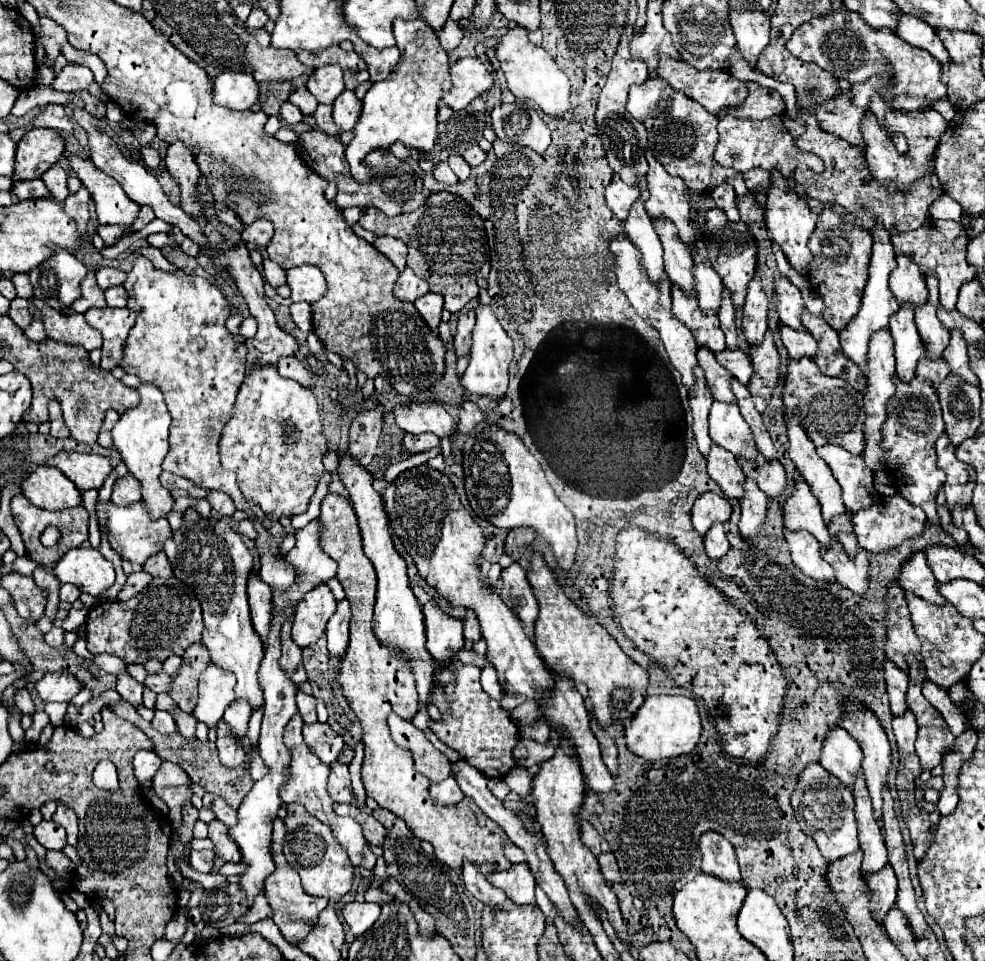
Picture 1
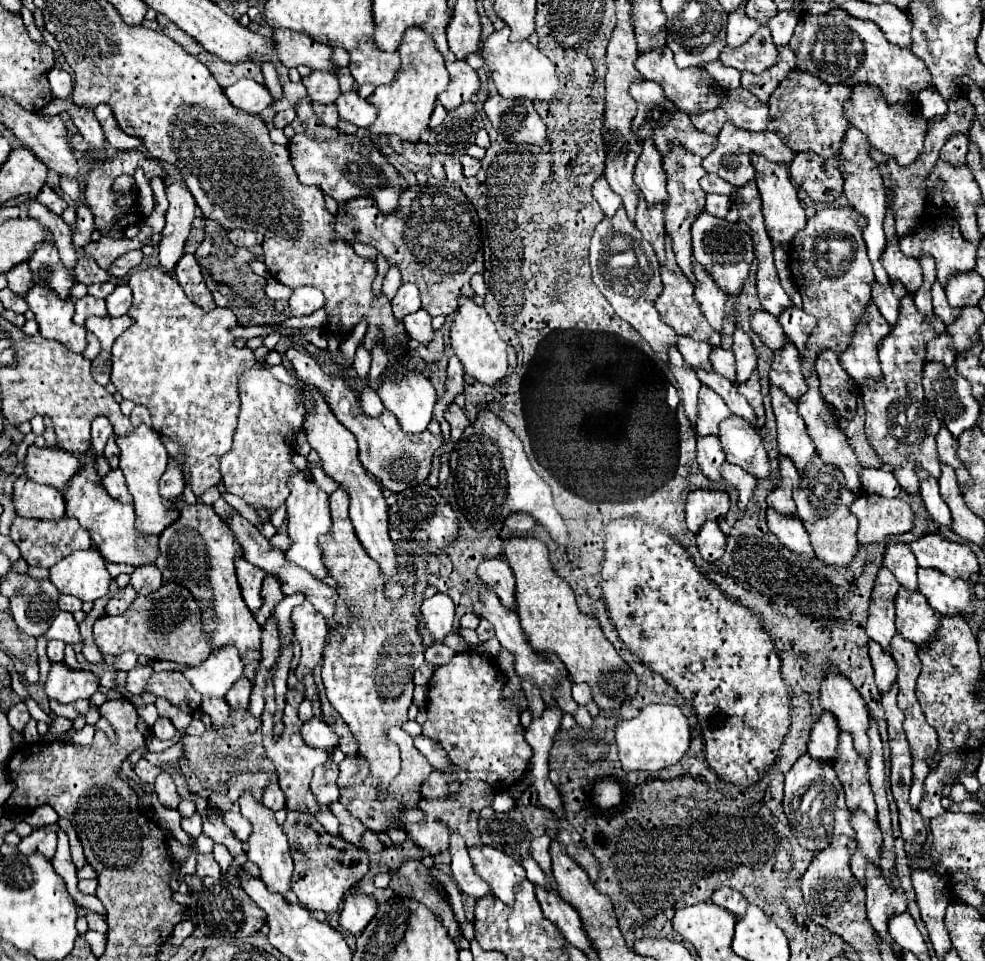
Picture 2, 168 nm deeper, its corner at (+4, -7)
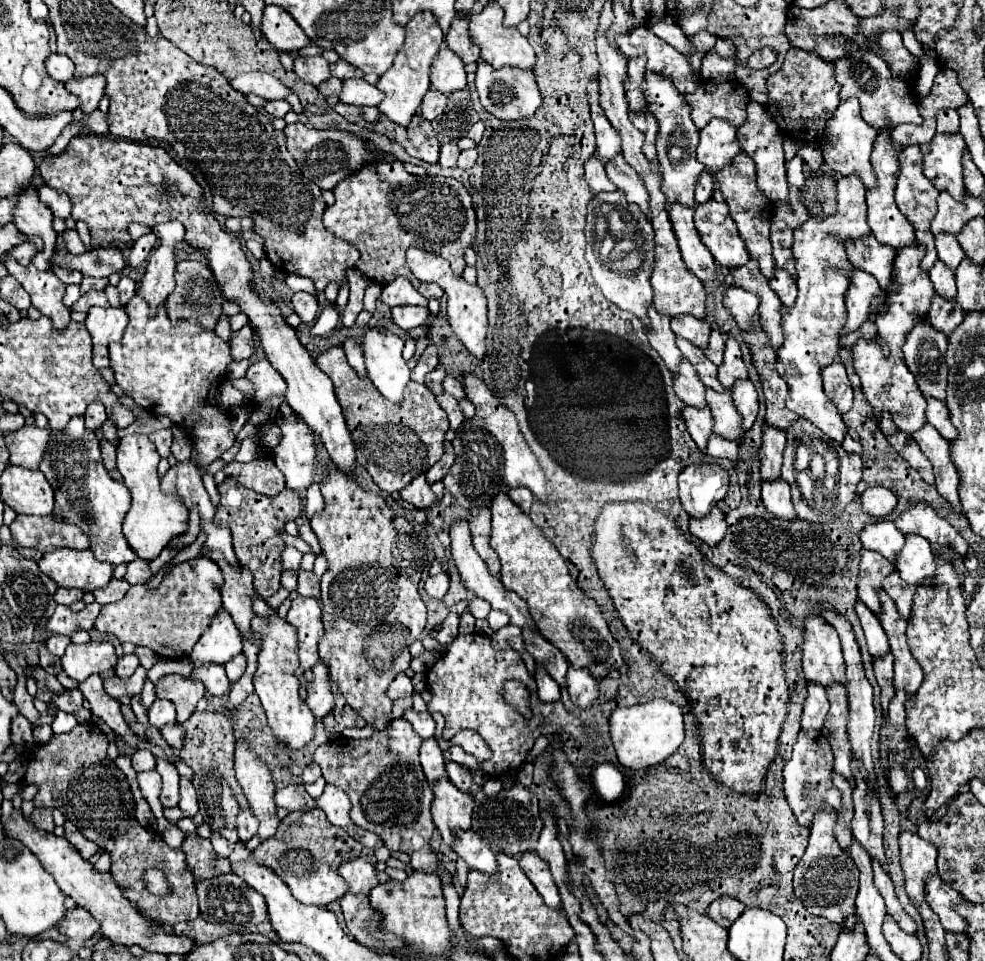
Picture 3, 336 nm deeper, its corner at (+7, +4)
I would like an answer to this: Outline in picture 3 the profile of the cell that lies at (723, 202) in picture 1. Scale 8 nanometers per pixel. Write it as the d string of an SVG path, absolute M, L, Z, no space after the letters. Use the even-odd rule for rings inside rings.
M703 171L701 177L699 177L699 183L697 183L697 189L695 189L695 201L697 201L697 203L711 201L713 189L715 189L715 183L713 183L711 175L709 175L707 171Z

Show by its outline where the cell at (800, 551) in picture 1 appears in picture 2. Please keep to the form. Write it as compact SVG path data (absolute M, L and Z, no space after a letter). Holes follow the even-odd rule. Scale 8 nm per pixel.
M768 508L766 520L768 520L770 532L774 536L778 536L778 540L786 548L790 548L796 554L808 556L808 558L814 556L808 532L806 532L806 528L798 516L780 516L780 512L776 512L774 508Z

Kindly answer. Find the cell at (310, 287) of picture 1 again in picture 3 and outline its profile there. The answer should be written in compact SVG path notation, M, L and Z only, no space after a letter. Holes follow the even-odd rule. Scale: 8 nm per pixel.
M297 291L297 293L293 293L291 303L293 303L293 311L301 317L303 323L311 323L317 317L319 303L317 303L317 299L311 293Z

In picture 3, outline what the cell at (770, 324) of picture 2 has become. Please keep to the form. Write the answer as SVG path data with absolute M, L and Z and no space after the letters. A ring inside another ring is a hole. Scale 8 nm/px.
M731 287L725 293L725 307L731 311L731 315L737 319L737 325L745 331L753 329L753 319L755 313L759 311L759 301L757 295L741 289L741 287Z

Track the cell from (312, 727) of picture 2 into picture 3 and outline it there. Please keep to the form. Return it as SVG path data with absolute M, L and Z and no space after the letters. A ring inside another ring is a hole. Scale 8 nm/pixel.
M313 665L313 683L307 685L307 707L315 715L317 721L323 721L333 711L333 693L329 687L329 677L325 673L325 665Z

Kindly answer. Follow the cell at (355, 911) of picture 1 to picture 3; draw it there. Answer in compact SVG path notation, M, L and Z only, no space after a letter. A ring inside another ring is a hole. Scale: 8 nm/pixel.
M357 859L357 861L349 861L345 865L341 865L339 875L349 883L349 893L353 895L365 895L369 897L371 889L377 887L377 877L375 877L375 867L365 861L365 859Z

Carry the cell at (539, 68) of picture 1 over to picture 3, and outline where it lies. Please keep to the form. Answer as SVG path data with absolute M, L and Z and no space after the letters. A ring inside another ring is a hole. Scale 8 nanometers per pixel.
M497 3L485 5L481 13L471 17L469 33L475 39L475 43L481 47L481 59L489 63L493 69L501 69L505 65L519 67L519 69L533 69L537 63L537 53L529 45L527 37L523 37L515 27L513 29L503 27L503 9Z

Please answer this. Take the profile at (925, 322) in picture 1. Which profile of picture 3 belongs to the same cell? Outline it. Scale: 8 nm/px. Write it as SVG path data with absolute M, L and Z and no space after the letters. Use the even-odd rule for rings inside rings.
M909 147L903 149L899 153L899 177L897 177L897 189L895 189L895 201L899 211L907 217L907 221L913 225L915 229L915 237L919 241L919 245L925 245L925 257L921 261L921 271L929 271L933 267L933 263L937 261L937 251L935 251L935 239L933 233L929 233L929 223L933 221L935 213L937 213L937 197L939 191L933 187L933 183L923 175L921 169L921 151L919 147Z

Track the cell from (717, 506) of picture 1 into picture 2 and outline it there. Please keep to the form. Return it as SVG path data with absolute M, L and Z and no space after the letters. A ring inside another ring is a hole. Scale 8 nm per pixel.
M694 490L686 498L686 524L690 532L698 532L704 522L724 520L730 510L730 496L720 490Z

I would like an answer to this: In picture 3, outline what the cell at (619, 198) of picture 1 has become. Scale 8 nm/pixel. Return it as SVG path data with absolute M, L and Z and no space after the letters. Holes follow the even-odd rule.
M591 157L585 163L585 179L587 179L587 183L595 195L601 191L617 191L617 187L609 181L605 167L601 165L601 161L597 161L597 157Z

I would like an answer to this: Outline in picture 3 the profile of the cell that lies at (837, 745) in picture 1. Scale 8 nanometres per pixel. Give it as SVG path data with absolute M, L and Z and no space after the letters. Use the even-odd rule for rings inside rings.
M809 683L807 691L809 691L809 695L807 695L805 703L803 703L801 729L803 731L821 731L823 721L825 721L827 711L829 711L829 699L827 699L825 687Z

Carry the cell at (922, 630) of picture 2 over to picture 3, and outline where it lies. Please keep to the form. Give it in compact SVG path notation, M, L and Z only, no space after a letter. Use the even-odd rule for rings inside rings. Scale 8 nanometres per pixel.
M893 571L893 573L885 579L883 589L885 589L885 593L895 601L901 617L903 617L903 619L909 619L909 617L911 617L911 607L913 607L913 595L915 595L917 585L909 585L909 583L901 581L901 577L897 575L897 571Z

